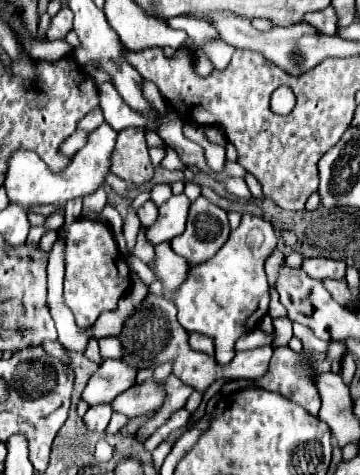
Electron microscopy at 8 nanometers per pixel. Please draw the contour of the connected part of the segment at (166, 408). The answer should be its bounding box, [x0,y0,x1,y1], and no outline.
[138,375,192,441]

